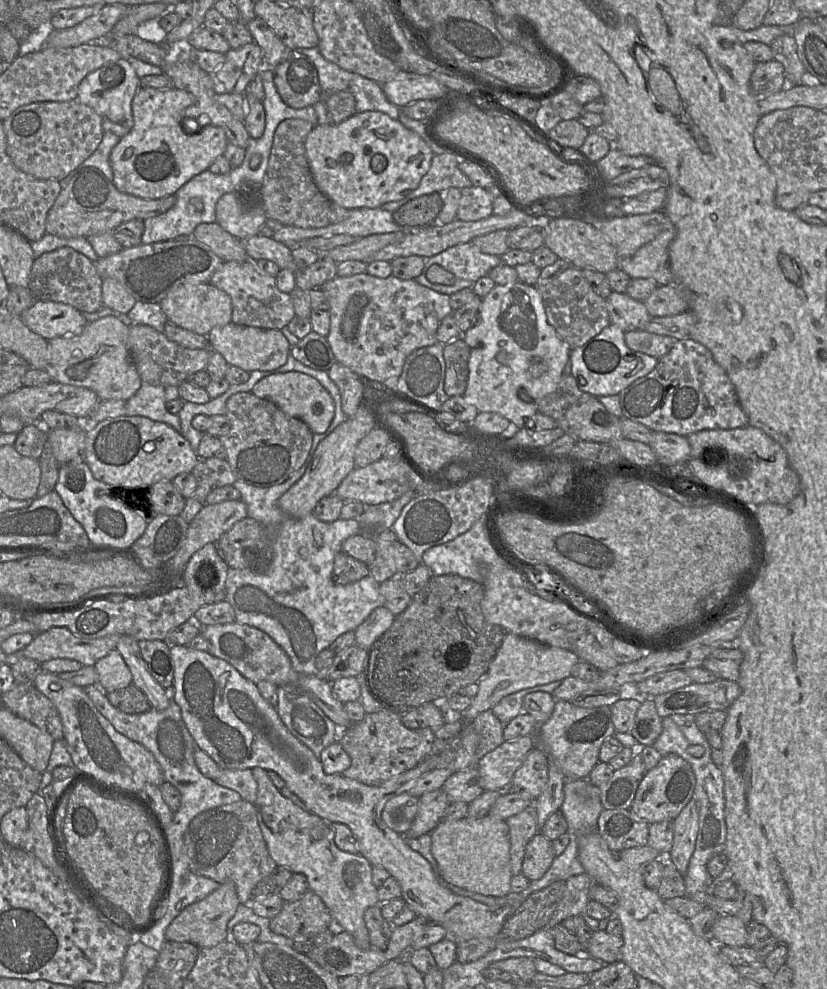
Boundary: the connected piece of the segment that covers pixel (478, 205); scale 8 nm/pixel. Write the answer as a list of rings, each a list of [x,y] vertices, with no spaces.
[[[476,186],[461,189],[457,219],[478,221],[492,214],[493,207],[488,189]]]

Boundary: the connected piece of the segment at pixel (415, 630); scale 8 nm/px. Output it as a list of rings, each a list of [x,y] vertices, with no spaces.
[[[454,574],[432,576],[416,593],[408,607],[396,616],[391,627],[368,651],[367,688],[385,708],[404,714],[422,704],[439,703],[472,683],[478,683],[488,671],[507,631],[488,623],[482,613],[483,584]]]

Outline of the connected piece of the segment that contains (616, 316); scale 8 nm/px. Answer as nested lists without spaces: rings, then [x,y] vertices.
[[[612,293],[605,299],[611,323],[618,325],[625,333],[644,330],[644,326],[653,318],[644,302],[631,298],[626,293]]]

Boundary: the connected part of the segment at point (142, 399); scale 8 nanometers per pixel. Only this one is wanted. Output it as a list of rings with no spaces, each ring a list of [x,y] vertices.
[[[142,382],[139,390],[126,401],[125,415],[144,416],[163,422],[181,433],[180,418],[166,409],[165,387]]]

